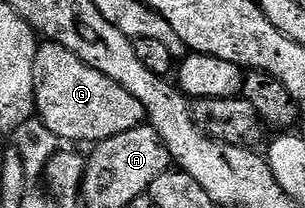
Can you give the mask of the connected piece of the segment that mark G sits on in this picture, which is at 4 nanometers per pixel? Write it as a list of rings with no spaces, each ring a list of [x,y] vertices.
[[[46,41],[38,47],[34,72],[34,108],[46,129],[66,143],[101,143],[124,131],[132,131],[132,127],[146,121],[146,112],[136,95],[124,91],[120,83],[96,71],[96,67],[88,67],[84,59],[72,55],[68,47],[57,45],[54,41]]]

